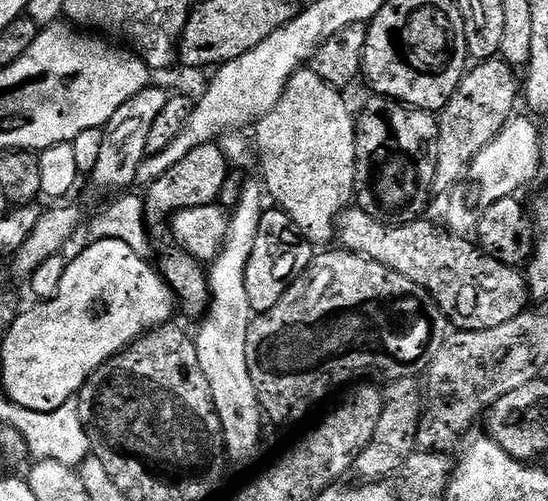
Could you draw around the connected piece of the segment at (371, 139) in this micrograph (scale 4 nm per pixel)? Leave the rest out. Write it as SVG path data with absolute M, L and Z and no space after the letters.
M369 96L369 101L361 107L360 113L355 118L356 122L356 192L354 194L355 204L366 215L374 215L374 219L384 222L385 225L406 225L409 221L418 221L425 216L424 208L428 205L428 196L433 196L432 183L436 178L436 140L440 130L440 122L433 114L424 109L414 109L411 105L403 105L400 101L392 101L389 97Z

